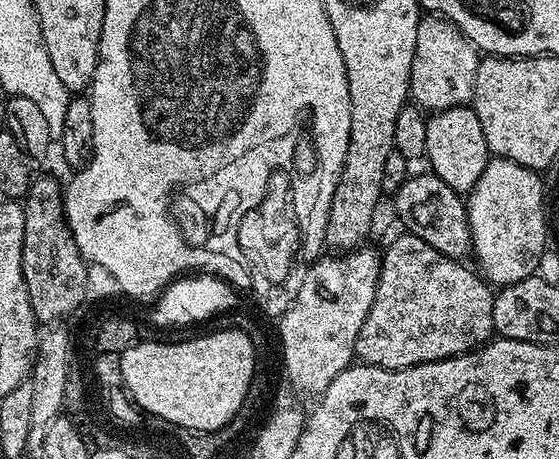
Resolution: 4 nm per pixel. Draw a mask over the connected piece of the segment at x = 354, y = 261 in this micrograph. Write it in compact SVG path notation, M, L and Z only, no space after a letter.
M365 244L357 249L340 252L332 256L336 258L321 256L315 259L315 261L311 263L312 267L310 267L308 271L303 271L301 287L297 290L297 296L292 306L285 314L278 318L278 324L280 324L280 350L284 353L284 370L288 373L288 378L292 381L293 388L301 390L304 394L313 394L313 396L323 394L324 389L326 389L343 370L353 365L354 359L356 358L356 337L358 336L358 332L362 332L362 324L366 324L366 316L370 312L370 304L374 304L374 292L376 291L378 276L380 275L381 255L379 253L375 254L370 247L371 245Z

